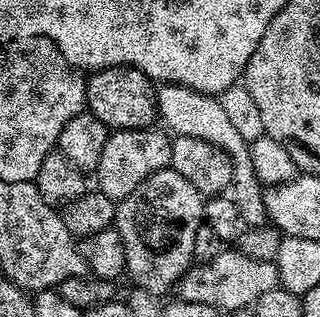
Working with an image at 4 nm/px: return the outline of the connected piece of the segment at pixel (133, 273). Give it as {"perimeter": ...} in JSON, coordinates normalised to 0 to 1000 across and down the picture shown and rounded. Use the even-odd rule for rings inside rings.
{"perimeter":[[[506,530],[491,549],[453,562],[416,612],[369,634],[359,650],[356,716],[391,763],[394,868],[434,909],[509,934],[544,912],[559,880],[609,820],[603,748],[641,700],[634,647],[641,621],[603,599],[566,549],[538,530]]]}

